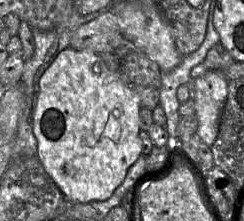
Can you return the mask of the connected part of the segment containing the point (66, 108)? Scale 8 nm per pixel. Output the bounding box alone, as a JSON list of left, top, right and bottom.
[33,47,142,203]

